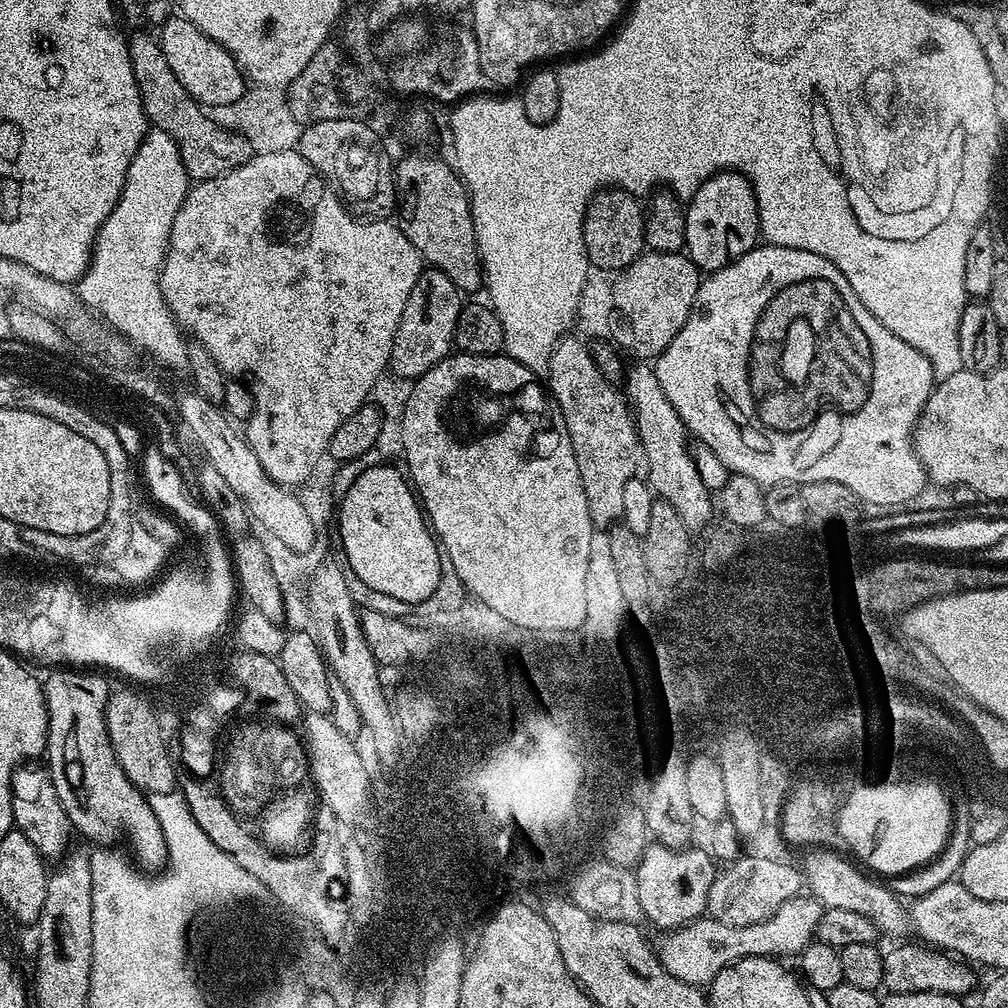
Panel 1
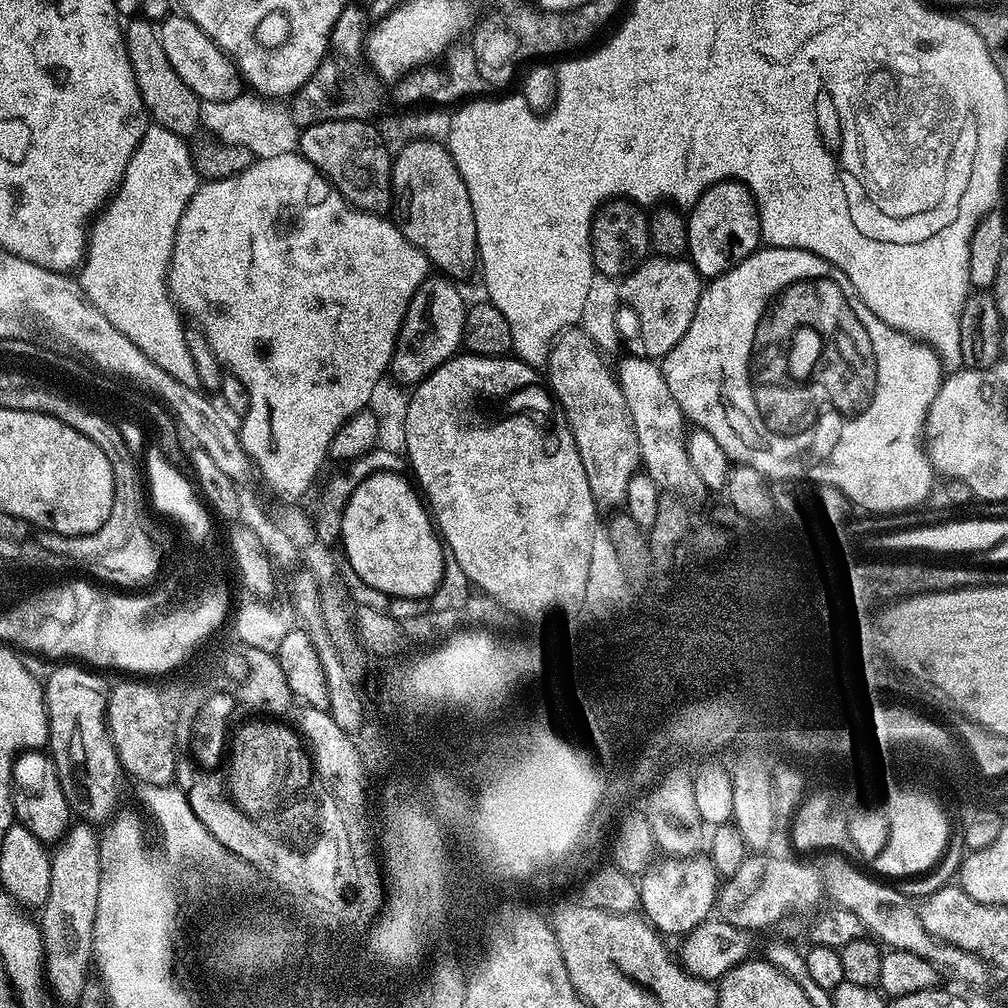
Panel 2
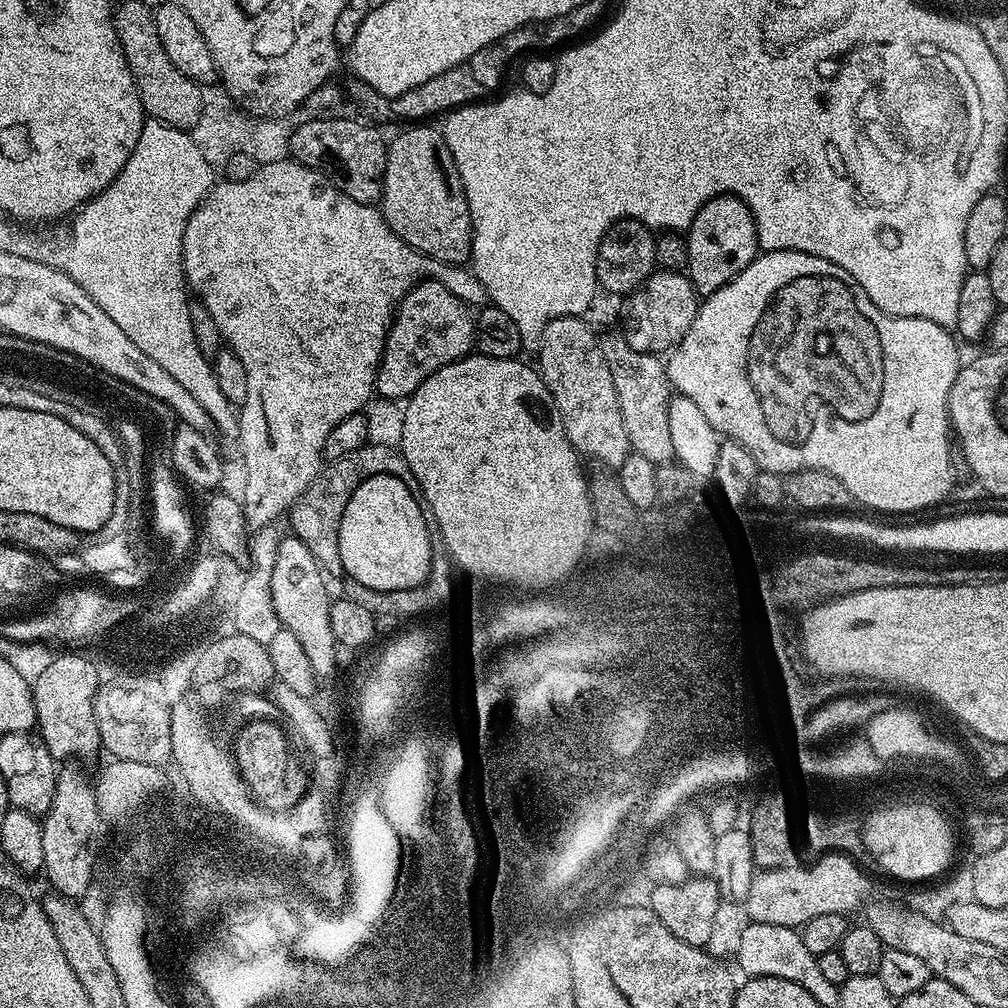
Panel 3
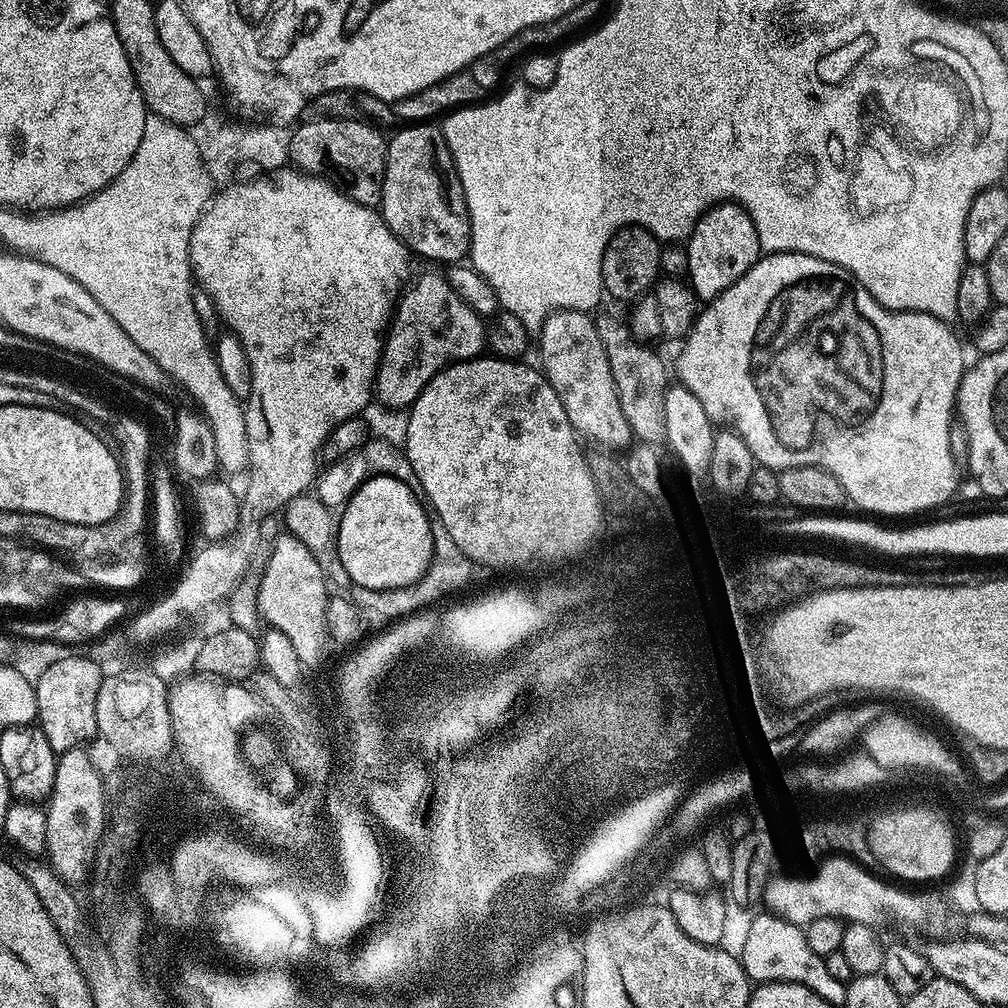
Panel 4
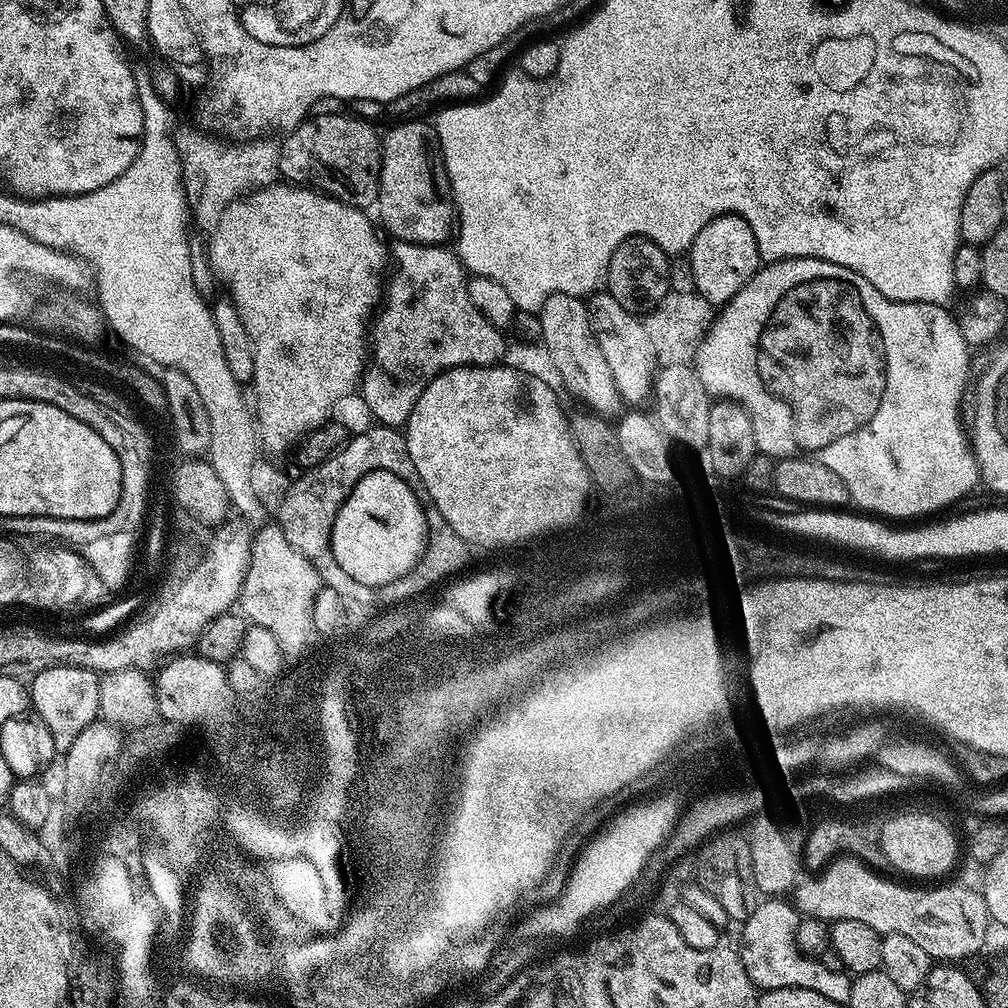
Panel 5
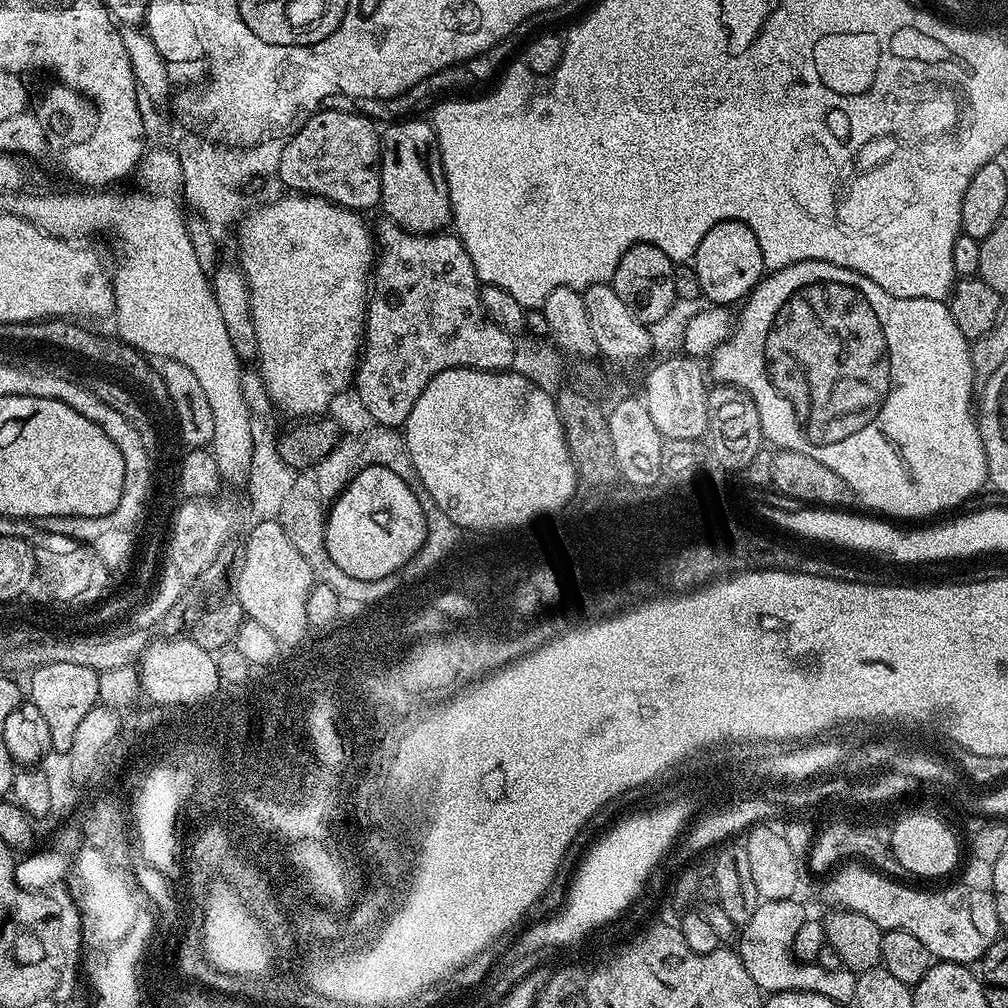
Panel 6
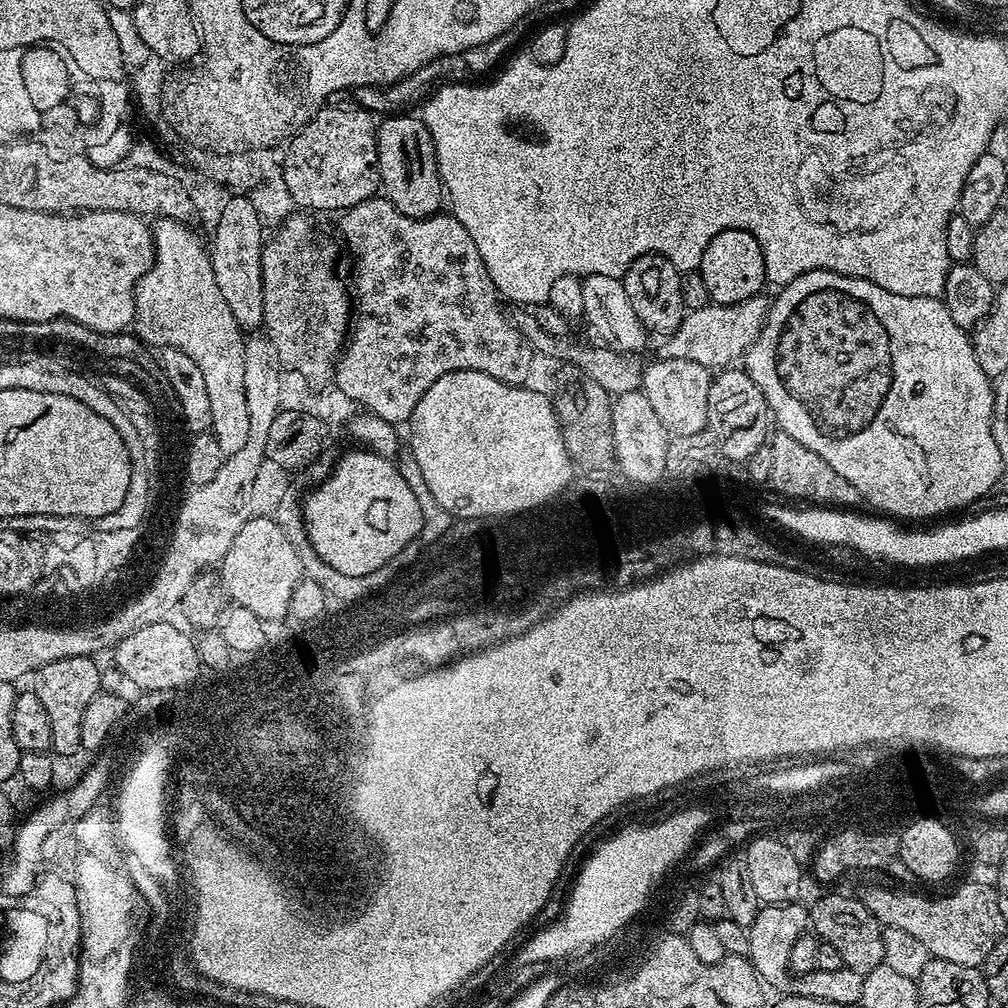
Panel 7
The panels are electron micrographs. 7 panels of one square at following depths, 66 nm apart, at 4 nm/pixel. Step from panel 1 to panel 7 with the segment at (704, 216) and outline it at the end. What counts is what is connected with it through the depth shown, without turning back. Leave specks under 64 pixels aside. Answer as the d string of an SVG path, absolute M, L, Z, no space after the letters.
M724 228L722 234L710 238L710 246L702 254L699 269L702 282L706 282L708 299L714 304L734 304L761 295L766 288L766 266L758 238L746 230Z

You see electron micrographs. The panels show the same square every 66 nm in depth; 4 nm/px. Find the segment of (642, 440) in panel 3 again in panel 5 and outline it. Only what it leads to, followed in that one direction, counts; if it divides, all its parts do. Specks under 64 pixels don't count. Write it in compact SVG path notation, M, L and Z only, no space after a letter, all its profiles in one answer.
M607 290L591 293L586 303L590 314L590 330L594 330L594 338L606 357L606 366L610 366L610 375L614 378L614 386L618 386L621 401L628 406L649 403L658 365L643 319L637 313L626 310L626 306L621 306Z

